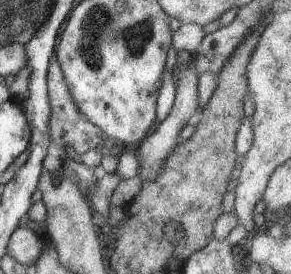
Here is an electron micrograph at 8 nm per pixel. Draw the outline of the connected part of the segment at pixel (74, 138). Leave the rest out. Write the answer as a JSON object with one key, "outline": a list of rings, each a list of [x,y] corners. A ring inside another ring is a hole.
{"outline":[[[53,57],[47,69],[47,88],[49,102],[51,105],[50,116],[50,137],[53,141],[53,150],[62,150],[67,144],[70,144],[74,151],[79,154],[86,153],[91,149],[98,149],[105,156],[106,154],[120,155],[124,151],[125,144],[120,140],[114,140],[105,135],[105,133],[96,127],[73,102],[68,84],[65,82],[60,64]]]}

